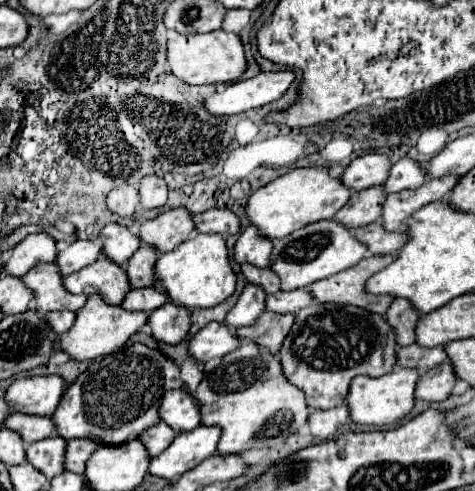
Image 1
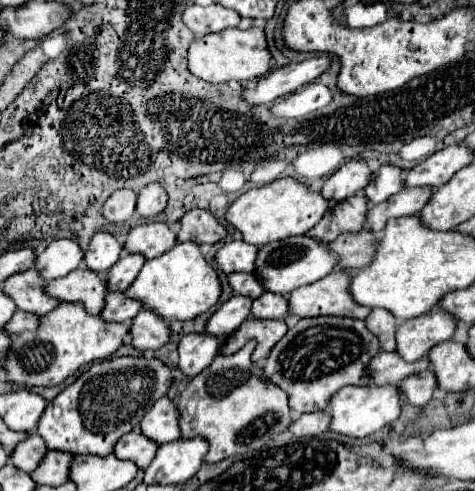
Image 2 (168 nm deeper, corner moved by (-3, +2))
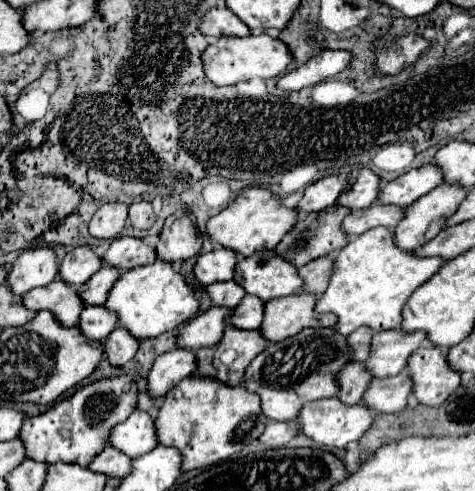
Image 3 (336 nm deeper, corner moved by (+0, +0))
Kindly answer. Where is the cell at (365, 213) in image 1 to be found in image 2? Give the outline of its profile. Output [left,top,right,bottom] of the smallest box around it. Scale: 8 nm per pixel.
[307,192,369,242]

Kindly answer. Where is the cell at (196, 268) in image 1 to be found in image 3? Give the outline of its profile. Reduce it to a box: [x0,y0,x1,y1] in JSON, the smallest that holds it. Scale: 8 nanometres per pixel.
[104,260,198,340]

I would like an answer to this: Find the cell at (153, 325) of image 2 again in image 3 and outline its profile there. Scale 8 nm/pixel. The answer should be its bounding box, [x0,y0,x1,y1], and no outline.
[104,328,138,366]

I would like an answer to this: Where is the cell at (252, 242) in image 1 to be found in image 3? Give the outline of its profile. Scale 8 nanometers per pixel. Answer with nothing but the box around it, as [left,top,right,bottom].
[194,248,236,286]

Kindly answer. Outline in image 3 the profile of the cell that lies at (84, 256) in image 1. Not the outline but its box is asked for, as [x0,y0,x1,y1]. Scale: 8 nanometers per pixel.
[6,248,58,296]

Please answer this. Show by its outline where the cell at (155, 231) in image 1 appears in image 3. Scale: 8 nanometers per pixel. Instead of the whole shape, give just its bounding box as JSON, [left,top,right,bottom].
[100,236,156,270]

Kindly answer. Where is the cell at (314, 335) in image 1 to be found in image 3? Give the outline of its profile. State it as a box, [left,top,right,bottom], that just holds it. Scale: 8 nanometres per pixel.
[242,328,350,422]

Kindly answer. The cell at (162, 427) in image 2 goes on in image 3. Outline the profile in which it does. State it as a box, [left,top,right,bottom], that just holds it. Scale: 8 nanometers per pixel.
[108,410,158,458]

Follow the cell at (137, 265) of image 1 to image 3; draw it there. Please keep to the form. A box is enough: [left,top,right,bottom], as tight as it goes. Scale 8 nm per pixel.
[78,266,120,306]

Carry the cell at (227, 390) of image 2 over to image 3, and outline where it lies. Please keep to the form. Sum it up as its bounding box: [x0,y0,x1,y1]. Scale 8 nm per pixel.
[154,378,268,472]

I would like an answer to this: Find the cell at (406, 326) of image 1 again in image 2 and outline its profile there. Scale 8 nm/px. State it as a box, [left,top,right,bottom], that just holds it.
[365,308,397,352]

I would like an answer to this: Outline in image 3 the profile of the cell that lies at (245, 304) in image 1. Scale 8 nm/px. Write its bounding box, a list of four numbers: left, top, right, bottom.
[176,306,232,350]

